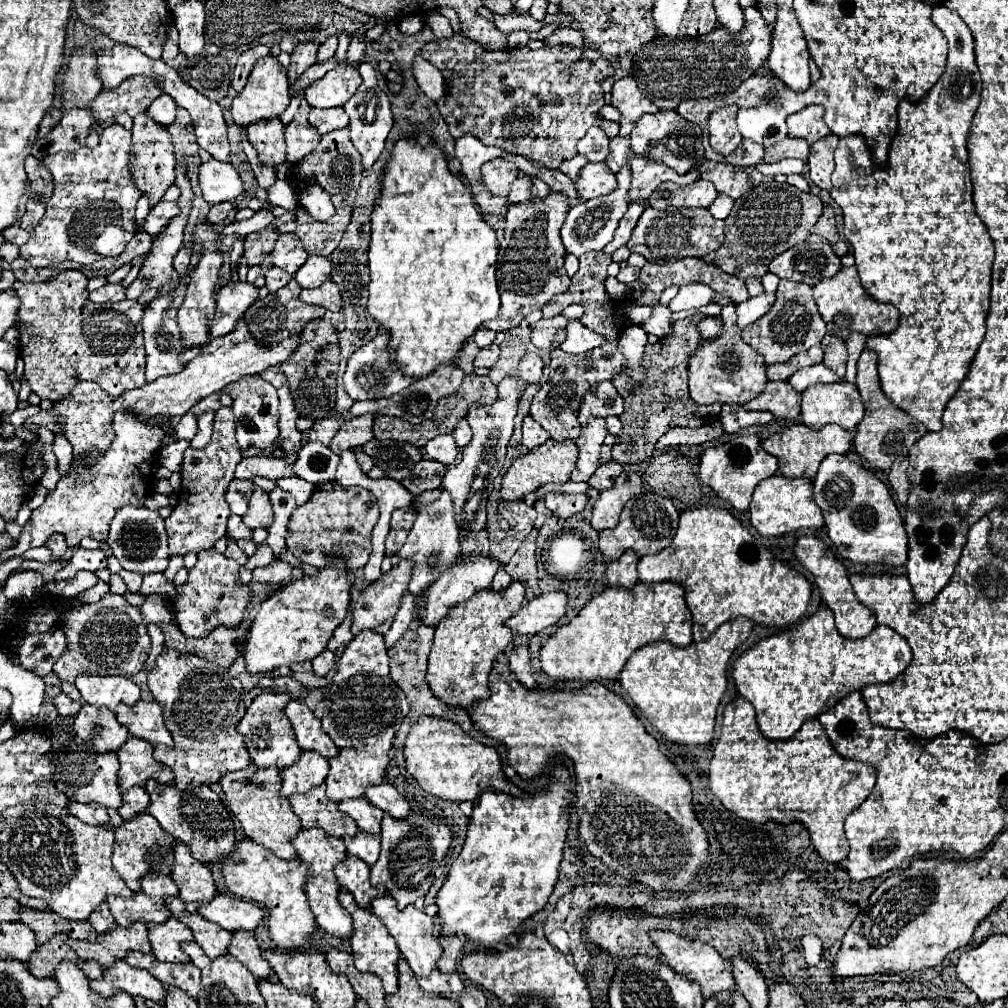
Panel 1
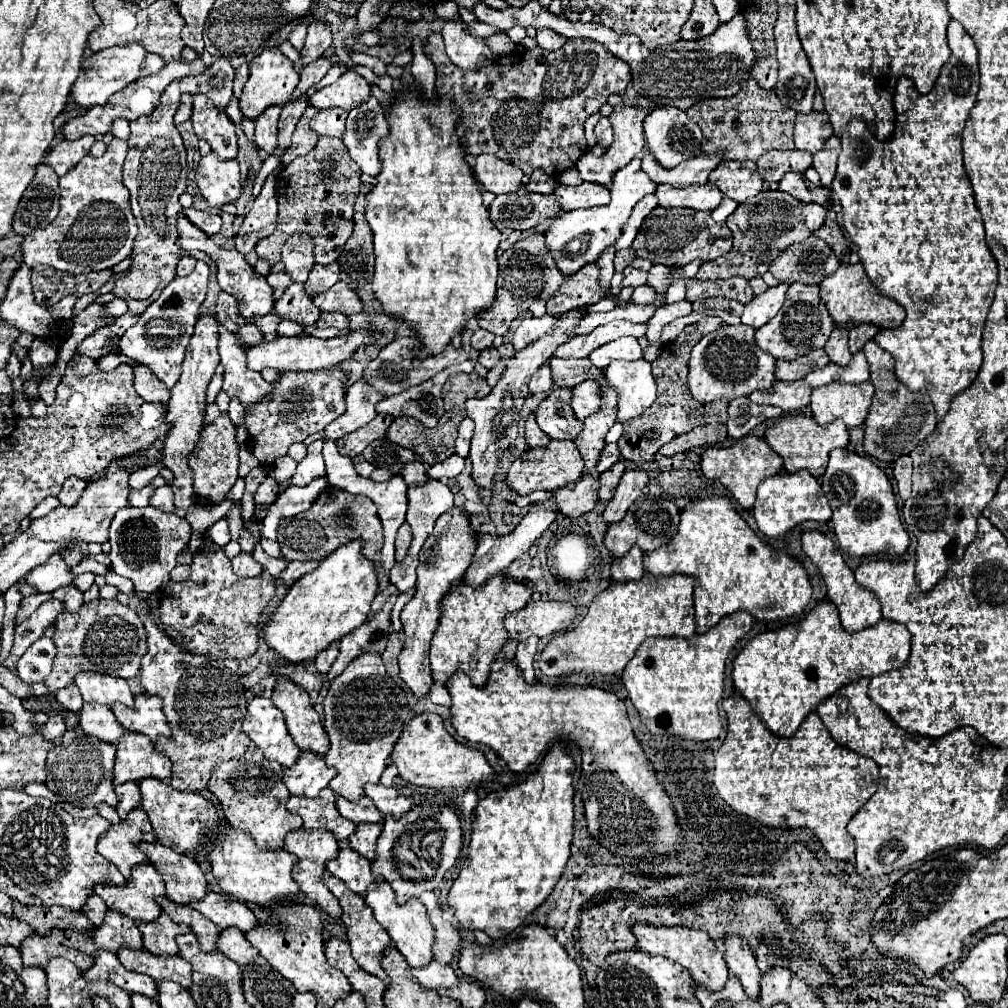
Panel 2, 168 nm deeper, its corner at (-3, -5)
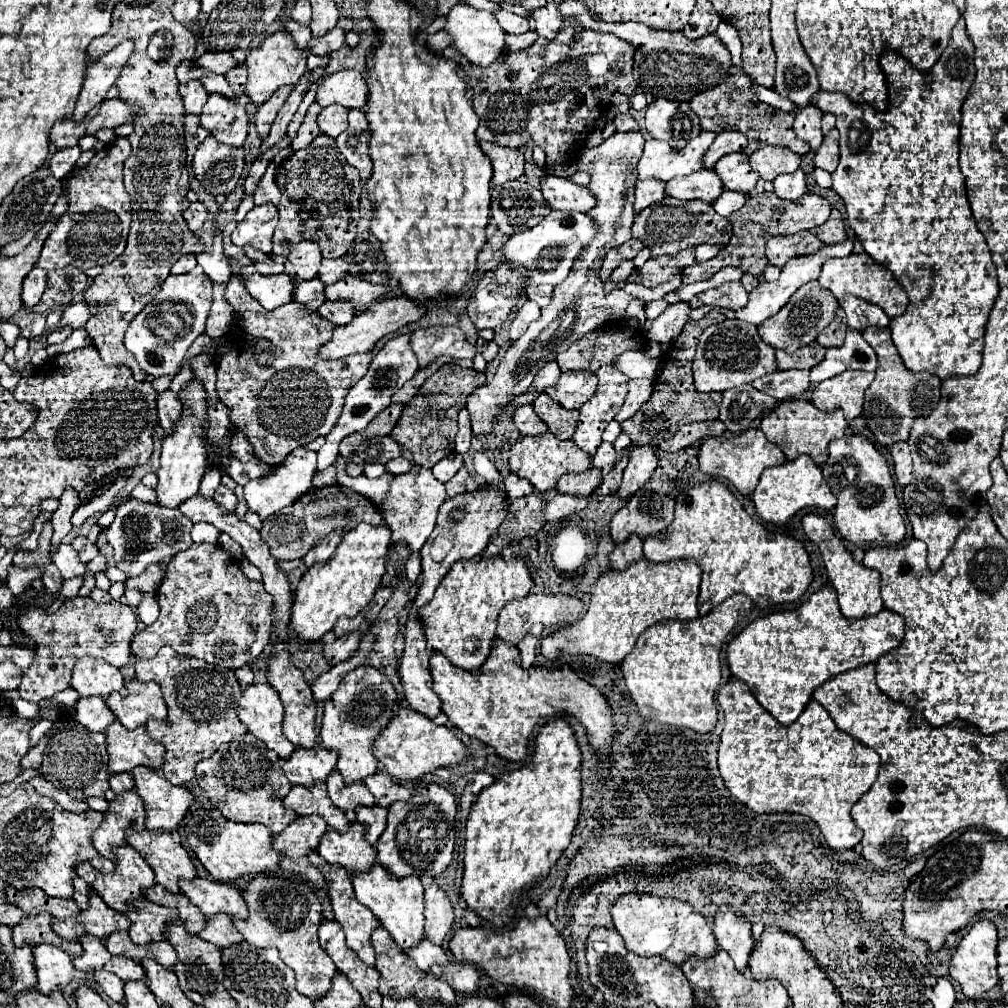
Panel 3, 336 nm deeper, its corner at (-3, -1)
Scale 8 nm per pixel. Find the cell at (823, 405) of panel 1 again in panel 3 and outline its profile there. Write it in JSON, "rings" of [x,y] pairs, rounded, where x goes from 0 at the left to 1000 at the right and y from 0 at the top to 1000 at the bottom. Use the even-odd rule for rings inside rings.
{"rings":[[[840,367],[828,375],[820,375],[811,381],[805,397],[816,409],[834,405],[838,409],[838,415],[846,417],[856,407],[856,393],[858,387],[864,383],[866,375],[866,369]]]}

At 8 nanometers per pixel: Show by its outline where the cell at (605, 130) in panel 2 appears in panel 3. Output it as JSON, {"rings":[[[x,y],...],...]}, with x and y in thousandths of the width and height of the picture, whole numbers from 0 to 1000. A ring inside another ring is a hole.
{"rings":[[[614,113],[614,115],[610,115],[608,119],[606,119],[608,123],[610,123],[610,127],[614,129],[614,131],[624,131],[624,129],[634,129],[634,125],[632,125],[632,121],[624,115],[624,113]]]}

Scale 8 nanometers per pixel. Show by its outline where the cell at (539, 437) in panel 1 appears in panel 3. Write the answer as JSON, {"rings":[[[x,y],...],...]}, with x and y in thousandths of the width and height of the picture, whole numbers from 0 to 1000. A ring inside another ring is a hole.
{"rings":[[[515,403],[509,411],[509,419],[513,423],[513,427],[519,433],[539,433],[543,429],[543,423],[535,417],[535,413],[529,409],[529,403]]]}

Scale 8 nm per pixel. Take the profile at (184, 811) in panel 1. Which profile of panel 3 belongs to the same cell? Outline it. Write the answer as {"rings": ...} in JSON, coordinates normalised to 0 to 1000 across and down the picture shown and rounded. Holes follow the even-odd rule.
{"rings":[[[136,760],[132,766],[134,784],[144,796],[146,823],[150,825],[174,825],[184,812],[193,790],[182,782],[168,778],[154,764]]]}

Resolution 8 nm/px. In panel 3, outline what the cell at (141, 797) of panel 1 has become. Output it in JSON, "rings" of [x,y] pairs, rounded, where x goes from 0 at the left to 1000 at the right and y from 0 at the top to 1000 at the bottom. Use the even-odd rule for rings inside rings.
{"rings":[[[122,766],[122,768],[114,768],[108,772],[108,786],[106,786],[106,794],[112,796],[118,788],[126,786],[126,784],[132,784],[134,778],[132,778],[132,770],[128,766]]]}

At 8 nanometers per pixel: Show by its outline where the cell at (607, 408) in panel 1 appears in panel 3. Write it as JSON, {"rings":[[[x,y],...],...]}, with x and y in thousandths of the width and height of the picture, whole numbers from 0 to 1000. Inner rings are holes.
{"rings":[[[574,367],[574,369],[559,369],[553,381],[543,385],[543,391],[563,407],[574,407],[590,391],[590,387],[592,387],[590,371]]]}

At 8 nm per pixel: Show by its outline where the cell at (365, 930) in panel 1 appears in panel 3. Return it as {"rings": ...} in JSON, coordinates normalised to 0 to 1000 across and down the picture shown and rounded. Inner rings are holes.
{"rings":[[[309,845],[307,855],[309,855],[313,861],[316,861],[316,865],[318,865],[318,867],[322,869],[322,873],[324,873],[324,883],[326,883],[328,899],[330,899],[330,905],[332,905],[334,915],[336,915],[336,917],[340,919],[340,923],[342,923],[344,938],[346,938],[364,958],[372,958],[372,942],[370,942],[370,938],[368,938],[368,927],[370,927],[370,923],[376,919],[376,917],[374,917],[376,913],[372,911],[372,907],[370,907],[364,899],[360,899],[360,897],[356,897],[356,895],[352,893],[348,869],[346,869],[338,859],[332,859],[332,857],[322,855],[314,845]]]}

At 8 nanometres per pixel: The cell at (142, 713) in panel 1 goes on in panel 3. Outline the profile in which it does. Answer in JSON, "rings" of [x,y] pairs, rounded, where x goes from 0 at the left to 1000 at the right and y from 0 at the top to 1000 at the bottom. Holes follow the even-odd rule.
{"rings":[[[130,675],[124,681],[128,685],[126,692],[120,692],[114,687],[104,696],[126,724],[144,720],[148,712],[154,712],[154,714],[166,712],[166,700],[162,696],[160,683],[154,677],[142,679],[138,675]]]}

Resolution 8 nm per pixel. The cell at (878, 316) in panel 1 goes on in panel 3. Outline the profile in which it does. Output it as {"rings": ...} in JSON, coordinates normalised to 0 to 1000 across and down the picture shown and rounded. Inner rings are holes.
{"rings":[[[858,250],[856,252],[842,252],[840,256],[822,256],[816,262],[813,282],[816,286],[820,286],[828,296],[838,296],[840,292],[844,292],[844,294],[850,294],[850,296],[860,298],[864,302],[870,302],[870,304],[874,304],[874,308],[882,315],[894,313],[902,302],[898,288],[892,284],[892,280],[886,276],[886,272],[882,268],[878,268],[876,264],[868,262]]]}

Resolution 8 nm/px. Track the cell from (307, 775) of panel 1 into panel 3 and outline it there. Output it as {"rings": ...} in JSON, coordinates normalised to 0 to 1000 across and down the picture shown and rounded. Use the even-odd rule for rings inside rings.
{"rings":[[[316,738],[309,744],[293,742],[289,752],[283,754],[281,766],[285,774],[293,780],[311,780],[311,776],[324,774],[324,770],[332,764],[334,746],[322,744]]]}

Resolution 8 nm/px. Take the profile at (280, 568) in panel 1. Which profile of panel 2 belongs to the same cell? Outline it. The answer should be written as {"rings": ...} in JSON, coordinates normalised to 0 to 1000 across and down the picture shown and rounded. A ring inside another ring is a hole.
{"rings":[[[307,556],[307,558],[287,558],[285,565],[279,569],[279,575],[281,575],[285,581],[291,581],[291,577],[293,577],[297,571],[301,571],[301,569],[305,569],[305,567],[311,567],[314,562],[316,562],[316,558],[313,558],[313,556]]]}

